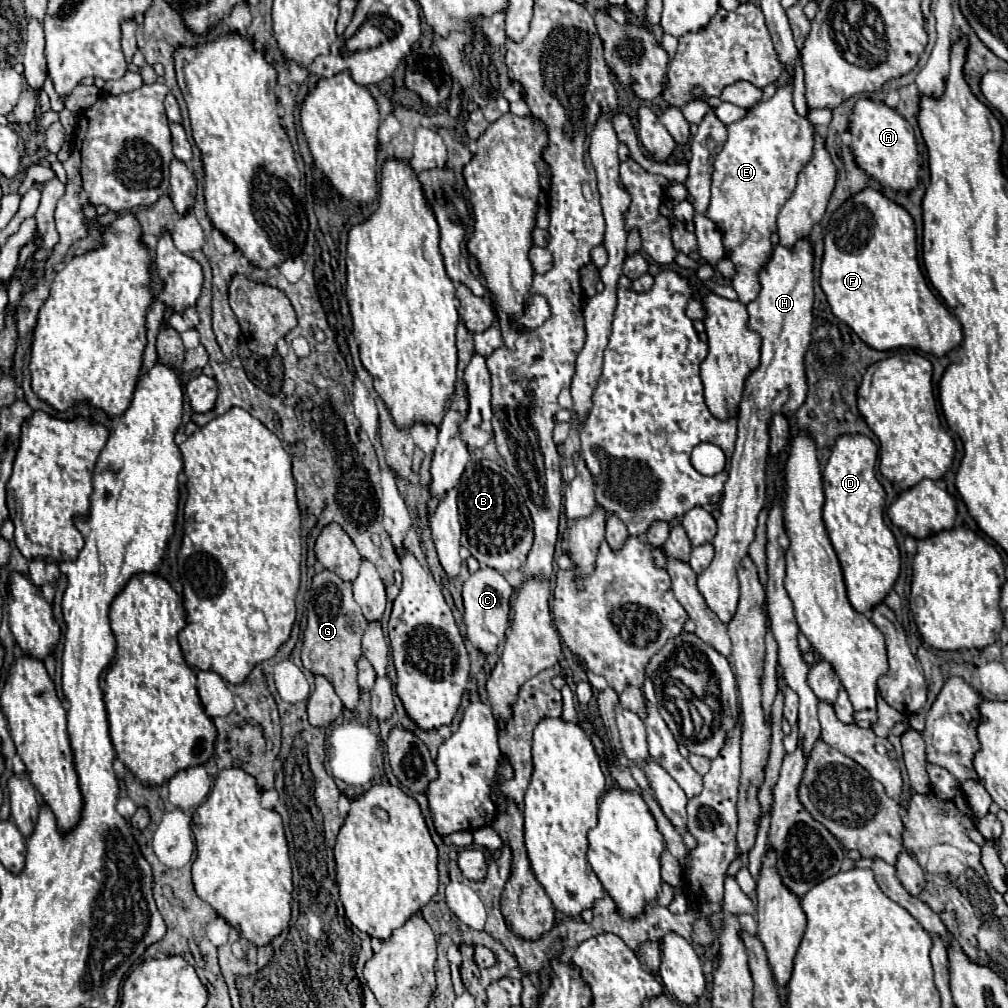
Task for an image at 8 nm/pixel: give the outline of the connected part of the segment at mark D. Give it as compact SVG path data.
M843 435L835 441L831 457L823 469L823 521L843 569L847 597L859 613L869 613L877 607L887 597L901 571L901 555L895 535L885 525L883 517L885 489L875 477L875 463L877 447L869 437Z

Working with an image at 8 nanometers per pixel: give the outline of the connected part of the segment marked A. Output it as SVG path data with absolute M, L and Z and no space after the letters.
M859 99L853 107L853 117L849 123L849 131L853 135L851 151L855 155L857 165L881 181L883 185L897 191L911 191L917 187L919 173L919 153L913 135L913 127L905 121L897 109L887 107L885 103L873 99Z

